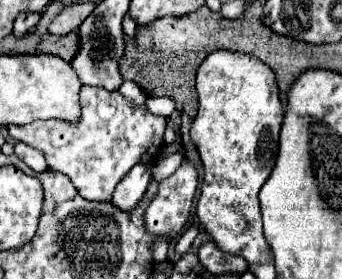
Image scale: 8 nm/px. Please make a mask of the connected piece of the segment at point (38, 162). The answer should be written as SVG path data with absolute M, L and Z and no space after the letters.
M16 143L16 155L36 173L42 173L42 171L48 169L48 163L46 163L44 155L38 149L34 149L34 147L26 145L26 143Z

